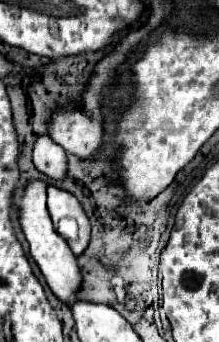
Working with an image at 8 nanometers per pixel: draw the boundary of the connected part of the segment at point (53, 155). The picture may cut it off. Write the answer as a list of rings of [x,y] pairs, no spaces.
[[[41,136],[33,148],[35,168],[51,180],[63,180],[67,176],[67,156],[61,146],[57,146],[49,136]]]

